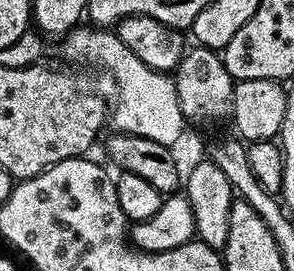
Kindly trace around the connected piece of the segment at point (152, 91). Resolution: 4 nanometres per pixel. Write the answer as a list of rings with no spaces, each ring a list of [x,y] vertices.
[[[77,25],[66,35],[68,48],[64,55],[68,59],[85,59],[88,63],[97,63],[100,67],[112,71],[116,78],[116,108],[111,108],[110,123],[117,132],[138,137],[150,137],[162,145],[172,147],[184,131],[186,118],[179,108],[178,93],[173,80],[163,71],[157,71],[150,65],[138,61],[126,45],[118,38],[115,30],[97,29],[95,26]]]

